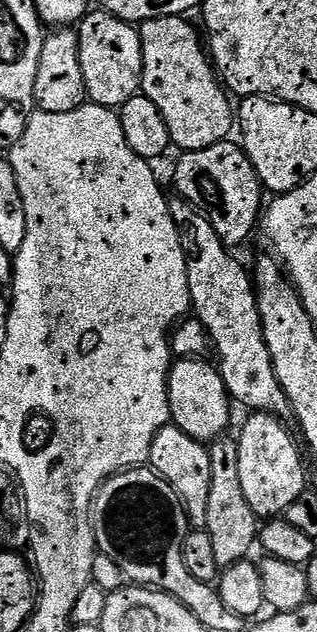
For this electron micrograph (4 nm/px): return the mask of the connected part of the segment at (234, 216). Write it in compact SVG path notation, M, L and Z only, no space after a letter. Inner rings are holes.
M231 139L223 140L222 142L218 142L214 146L206 146L206 150L194 150L193 152L183 153L177 159L177 178L176 183L174 185L175 191L178 193L178 196L191 204L193 207L197 209L201 213L201 215L205 216L210 223L213 224L214 230L220 235L221 242L227 246L233 246L233 244L240 244L244 239L247 238L248 235L251 234L252 231L257 231L258 221L262 216L262 204L260 208L260 192L262 193L262 185L260 183L260 179L258 178L258 174L254 170L254 166L250 162L250 158L245 154L243 147L239 143L232 144L233 141Z

